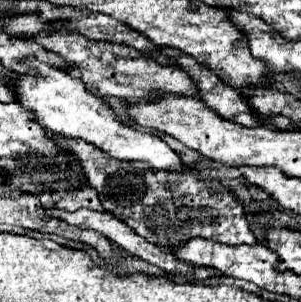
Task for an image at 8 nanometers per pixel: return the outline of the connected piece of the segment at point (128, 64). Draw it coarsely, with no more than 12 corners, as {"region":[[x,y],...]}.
{"region":[[80,33],[34,37],[100,97],[198,97],[178,67]]}

